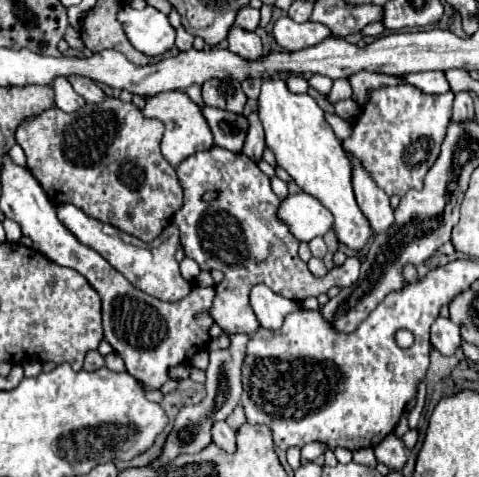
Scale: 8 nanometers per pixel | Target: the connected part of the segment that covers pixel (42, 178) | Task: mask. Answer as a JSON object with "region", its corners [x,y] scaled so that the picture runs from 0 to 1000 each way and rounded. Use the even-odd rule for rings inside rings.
{"region":[[[221,205],[213,218],[180,218],[150,239],[113,222],[84,243],[50,252],[33,273],[33,302],[50,314],[58,356],[84,382],[113,432],[146,423],[209,465],[234,470],[296,507],[317,507],[380,436],[380,394],[367,356],[334,323],[338,281],[342,264],[334,252],[301,247],[276,214]]]}

